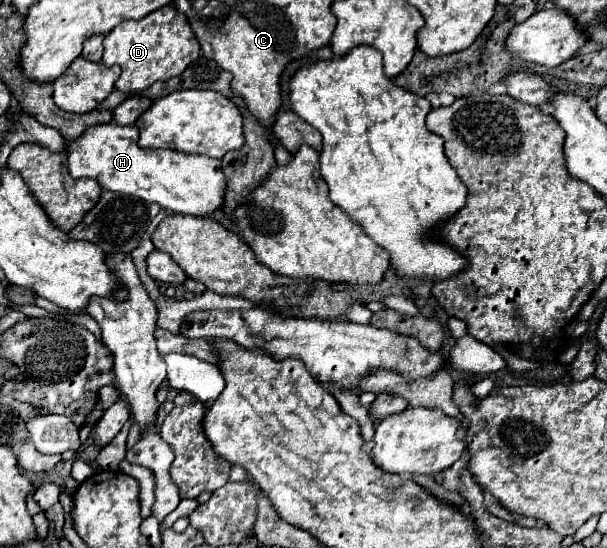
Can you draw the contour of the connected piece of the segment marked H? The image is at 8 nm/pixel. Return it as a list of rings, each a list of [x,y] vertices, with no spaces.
[[[115,122],[95,124],[67,146],[67,166],[73,178],[95,178],[103,190],[113,190],[129,196],[137,196],[145,202],[157,202],[161,208],[205,216],[223,204],[225,176],[221,160],[183,154],[175,150],[147,150],[137,146],[139,130],[135,126],[119,126]]]

